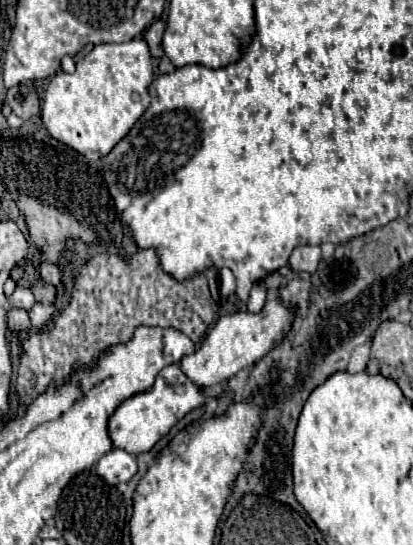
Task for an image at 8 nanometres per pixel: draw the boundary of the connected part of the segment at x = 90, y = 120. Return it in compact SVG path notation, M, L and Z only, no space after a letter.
M144 39L96 45L88 55L84 55L76 63L74 73L58 71L48 83L44 91L44 99L42 99L42 111L40 111L44 129L56 141L72 147L74 151L82 153L84 157L92 161L98 161L106 157L106 153L110 153L110 149L132 129L134 121L138 121L138 117L142 117L142 113L148 109L150 105L148 85L152 81L152 75L154 75L152 57Z

